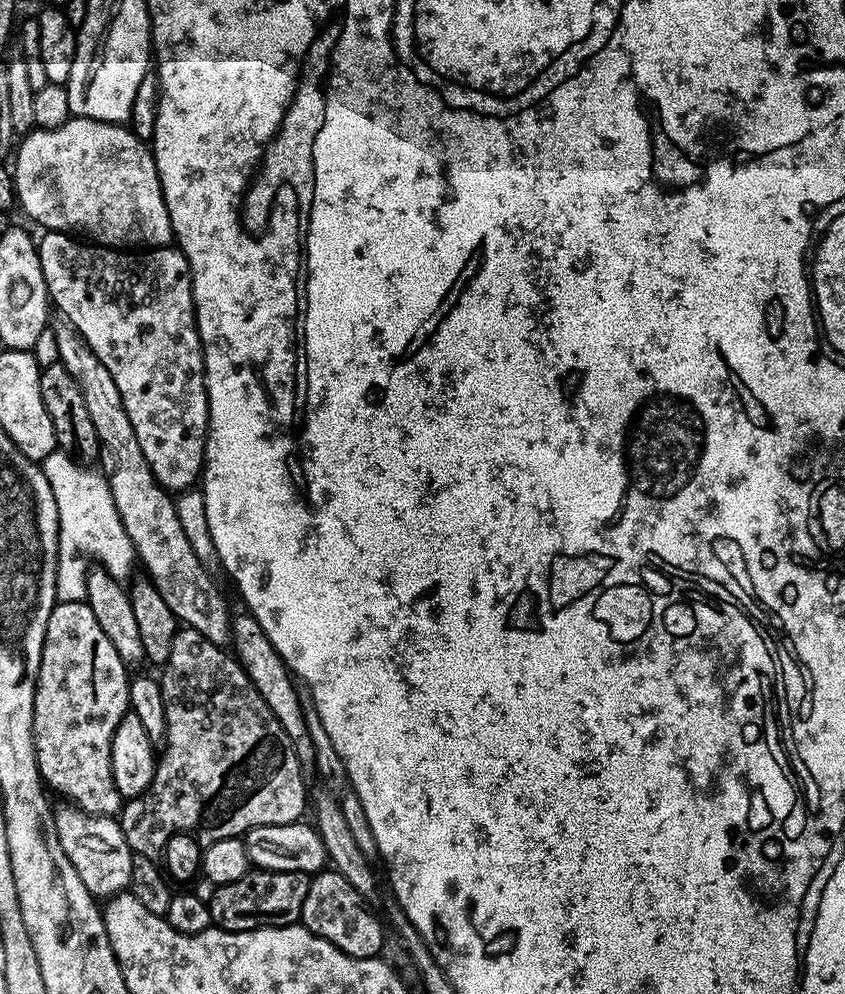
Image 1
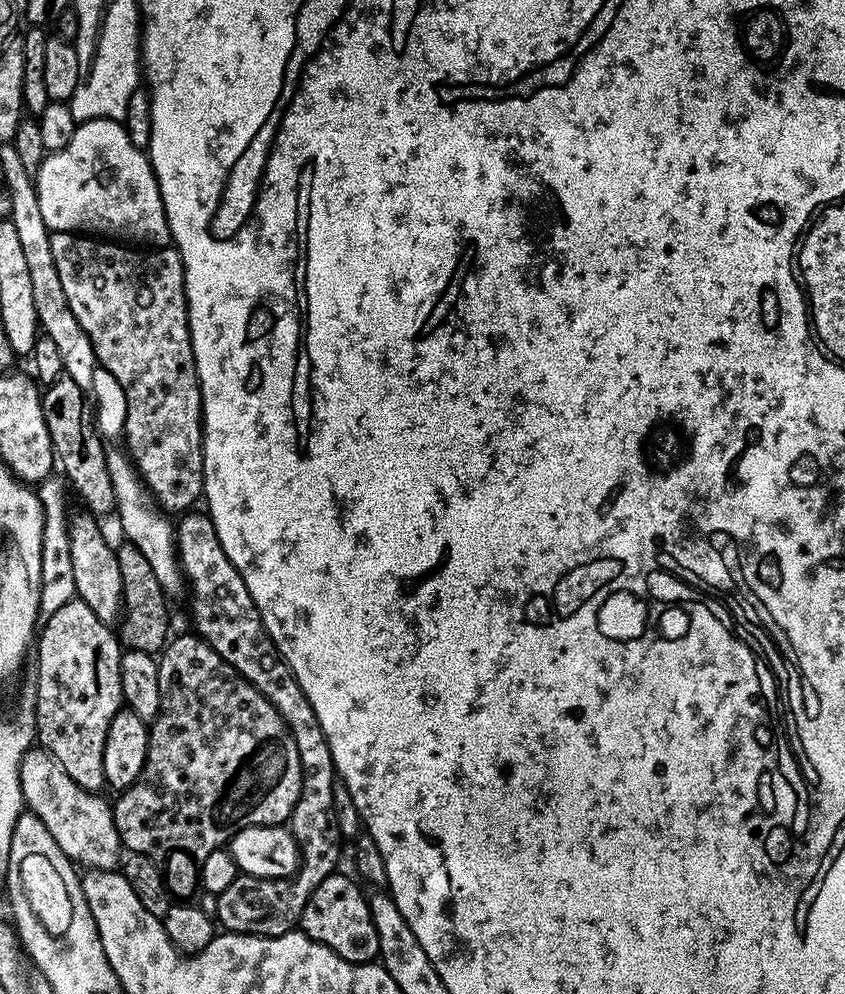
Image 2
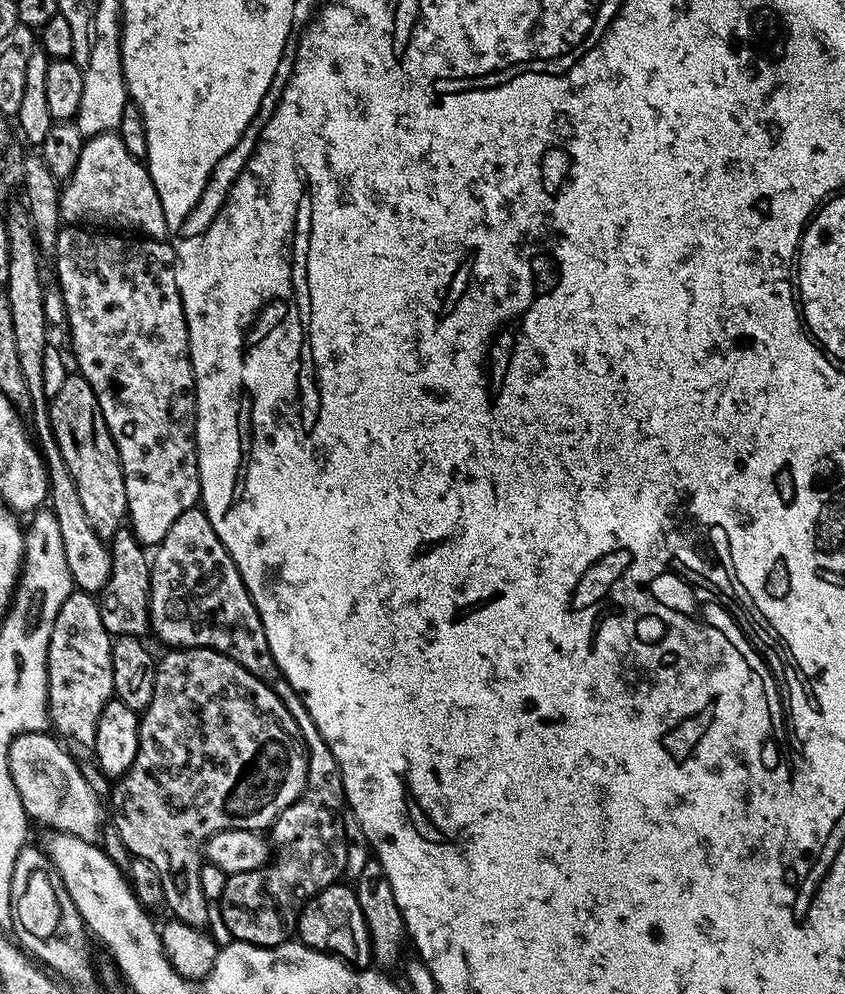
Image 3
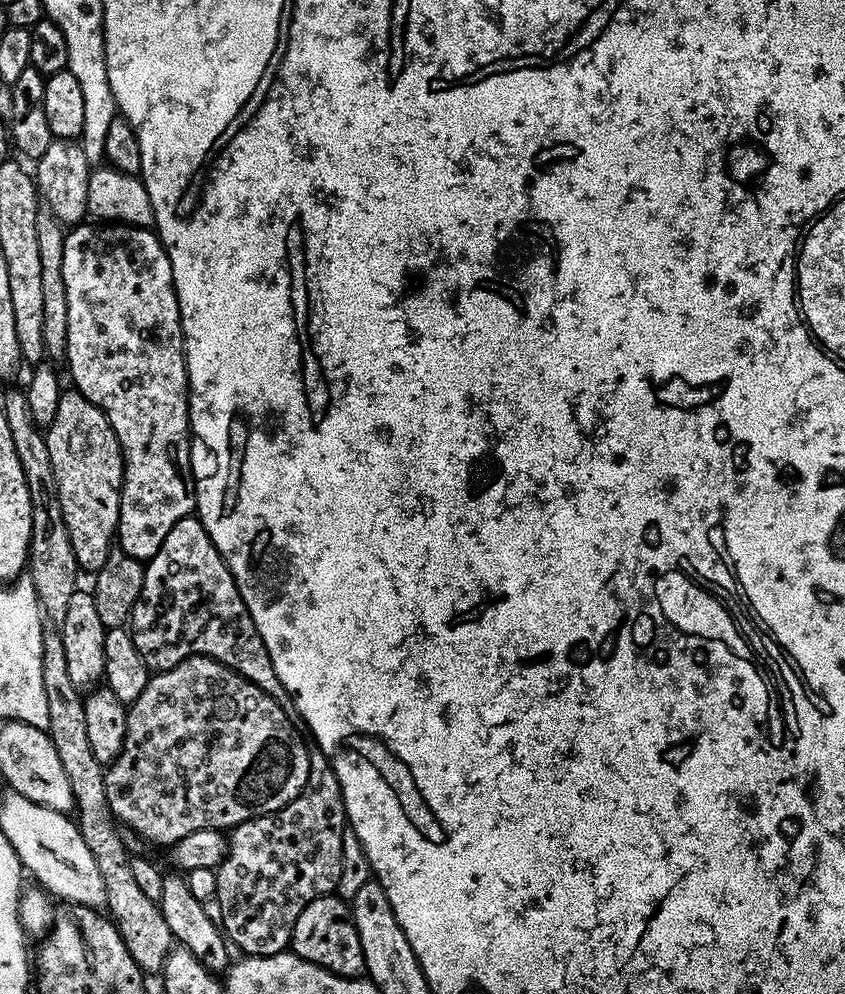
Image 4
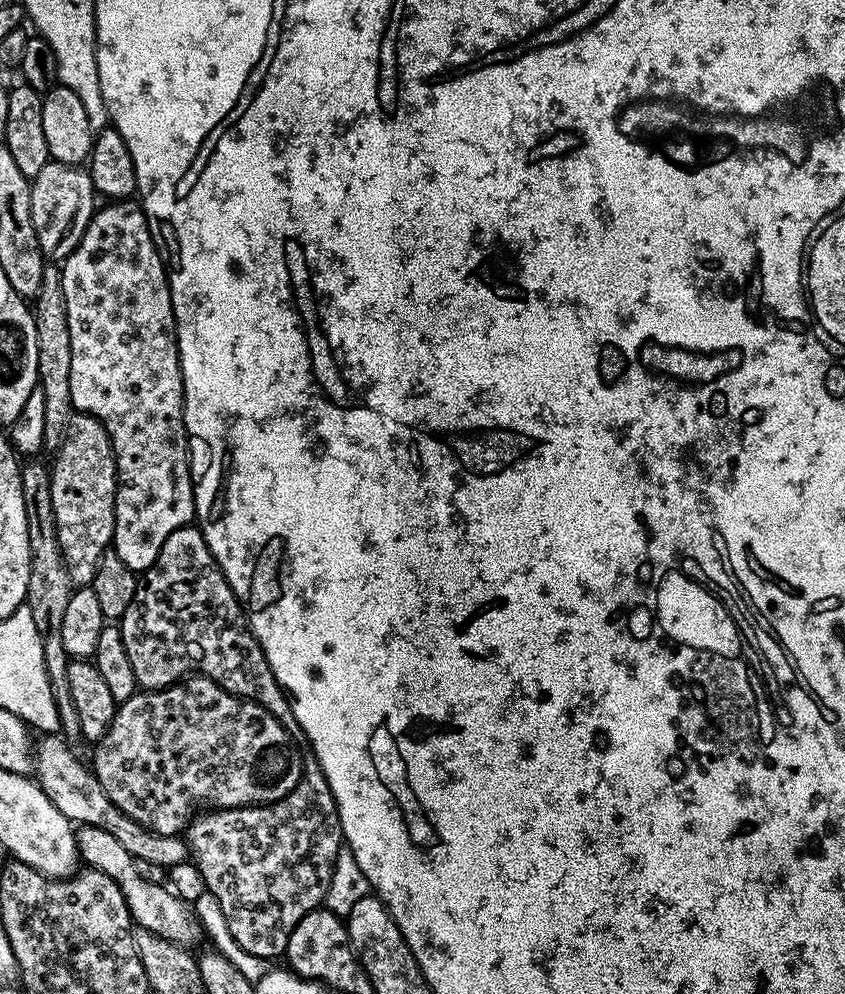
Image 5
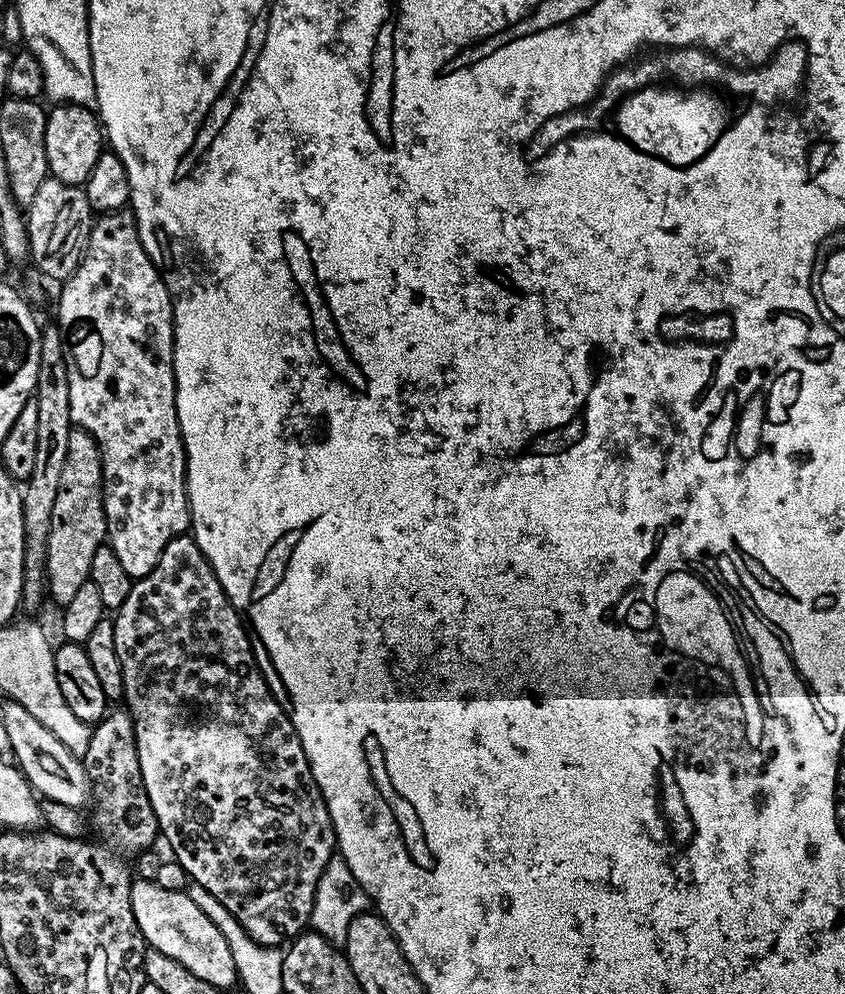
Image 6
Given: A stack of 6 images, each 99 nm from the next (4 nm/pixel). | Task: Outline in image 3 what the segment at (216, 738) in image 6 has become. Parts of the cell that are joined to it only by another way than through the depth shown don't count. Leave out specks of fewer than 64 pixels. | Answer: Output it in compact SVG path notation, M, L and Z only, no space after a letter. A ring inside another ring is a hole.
M197 506L186 510L182 514L178 514L178 518L174 518L174 526L170 526L170 530L166 530L166 538L162 538L162 542L155 545L154 555L150 560L152 566L152 581L150 582L150 625L151 635L156 635L162 643L168 644L169 649L177 648L209 648L215 652L221 652L226 658L230 658L234 662L238 662L238 666L242 666L246 670L250 670L250 674L254 674L254 678L258 678L262 682L266 682L266 686L270 686L274 690L274 694L278 694L278 698L282 698L282 706L286 706L286 710L290 710L290 718L294 718L297 733L302 737L308 757L308 773L306 774L306 782L304 783L304 793L294 801L294 803L286 810L282 810L282 814L278 814L278 818L272 823L270 829L270 848L274 855L269 863L263 868L255 868L249 872L233 872L226 882L226 890L222 890L219 903L221 906L222 920L226 924L226 928L232 935L233 940L241 940L247 944L257 944L263 948L274 948L277 944L283 944L296 931L296 924L300 921L300 911L308 905L308 900L314 898L326 886L337 883L344 876L344 867L346 866L346 838L344 837L344 827L342 826L342 813L346 810L346 801L344 798L344 783L342 782L342 774L338 766L338 758L334 758L334 754L330 750L330 746L326 742L326 738L322 738L322 734L318 730L318 726L314 726L314 718L310 718L310 710L306 710L306 706L302 702L302 698L294 690L294 686L290 686L290 682L286 682L286 678L278 670L278 662L274 662L274 654L270 654L270 642L266 642L266 630L262 626L262 618L258 614L258 610L254 606L254 602L250 598L250 594L246 590L246 586L242 582L242 578L238 574L238 566L234 566L234 562L230 558L230 554L226 550L226 546L222 546L222 542L218 538L218 534L214 530L214 526L210 526L210 518L205 514L203 507Z

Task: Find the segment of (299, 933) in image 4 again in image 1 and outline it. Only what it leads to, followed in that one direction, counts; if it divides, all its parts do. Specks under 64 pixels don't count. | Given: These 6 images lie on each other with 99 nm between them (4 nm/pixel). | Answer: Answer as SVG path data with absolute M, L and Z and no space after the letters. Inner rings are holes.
M321 870L307 881L307 885L308 893L306 902L302 902L299 923L355 960L370 960L383 953L380 951L384 948L385 921L376 917L376 908L350 886L347 878L335 870Z

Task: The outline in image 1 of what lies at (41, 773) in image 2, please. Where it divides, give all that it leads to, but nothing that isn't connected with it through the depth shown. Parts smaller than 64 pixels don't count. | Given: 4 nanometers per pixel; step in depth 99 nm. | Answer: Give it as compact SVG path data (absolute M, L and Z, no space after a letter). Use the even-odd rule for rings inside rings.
M75 806L57 807L56 833L66 858L74 866L82 886L93 898L119 896L132 882L132 857L134 853L120 829L119 819L111 816L92 816Z

